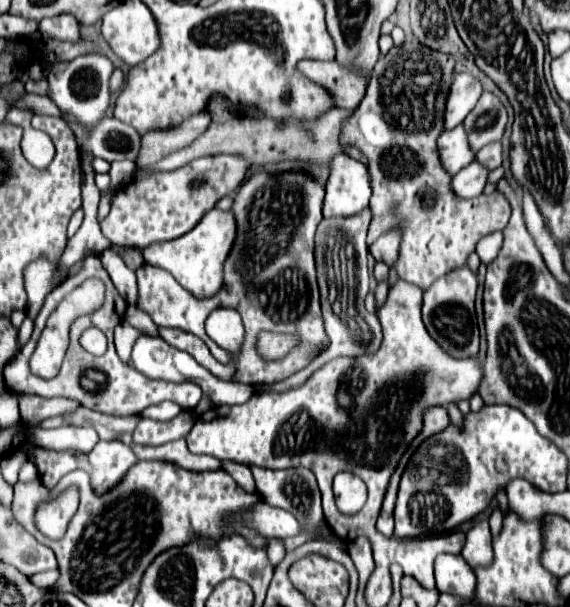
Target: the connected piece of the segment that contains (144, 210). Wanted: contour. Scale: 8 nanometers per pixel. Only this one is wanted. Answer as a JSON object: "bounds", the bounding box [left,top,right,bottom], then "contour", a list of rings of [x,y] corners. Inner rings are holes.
{"bounds":[100,154,248,248],"contour":[[[216,154],[216,156],[206,156],[206,158],[196,158],[190,164],[172,170],[172,172],[164,172],[164,174],[154,174],[150,178],[142,178],[138,182],[132,182],[128,186],[122,186],[122,190],[118,190],[118,194],[114,196],[114,204],[110,208],[110,214],[100,222],[102,234],[118,246],[132,246],[132,248],[146,248],[154,242],[166,242],[172,240],[174,236],[182,236],[186,232],[190,232],[196,222],[214,208],[214,204],[228,196],[230,192],[234,192],[240,182],[244,180],[248,172],[248,162],[244,162],[238,154]]]}

